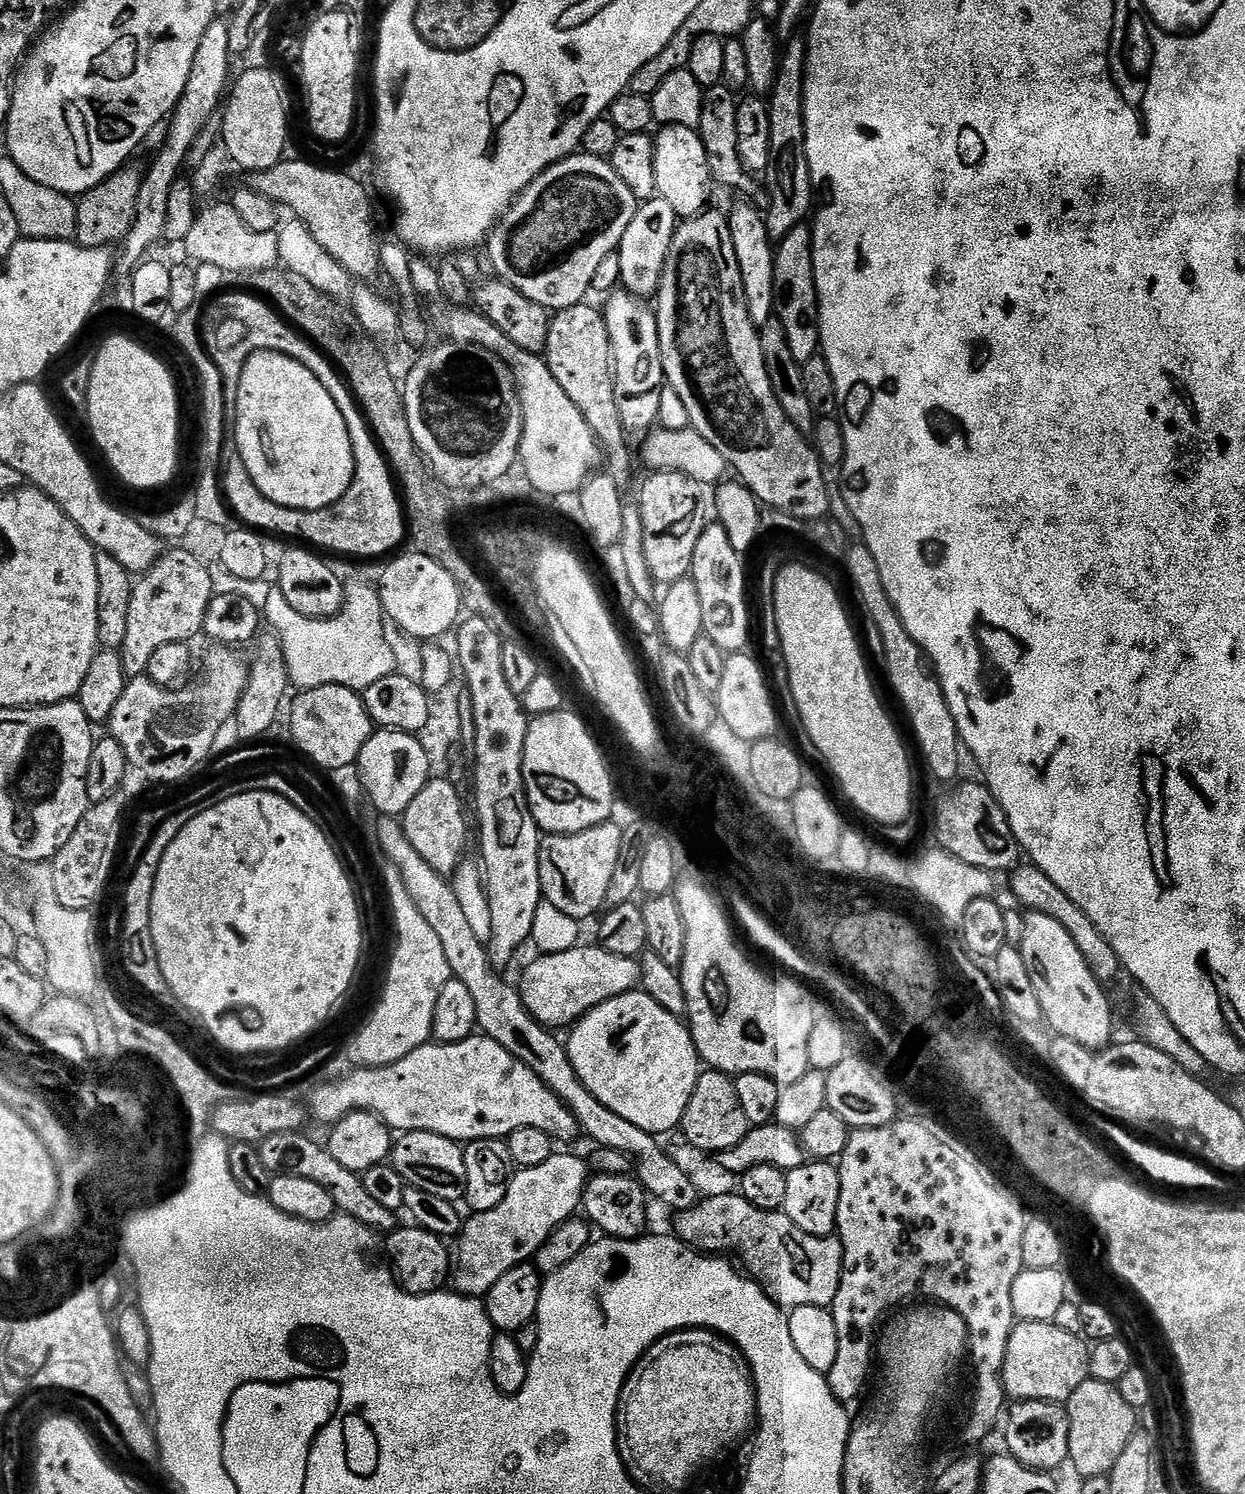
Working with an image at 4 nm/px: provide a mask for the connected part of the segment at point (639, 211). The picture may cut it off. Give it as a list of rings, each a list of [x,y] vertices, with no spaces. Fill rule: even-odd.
[[[660,197],[643,201],[636,209],[626,234],[622,234],[619,246],[620,284],[623,291],[632,292],[641,298],[655,297],[660,288],[662,270],[666,266],[666,254],[670,254],[670,242],[678,227],[678,218],[670,204]]]

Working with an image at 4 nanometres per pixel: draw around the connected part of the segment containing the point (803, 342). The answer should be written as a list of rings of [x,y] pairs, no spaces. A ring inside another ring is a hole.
[[[807,223],[797,225],[774,249],[774,314],[782,322],[782,330],[786,330],[790,354],[794,354],[800,365],[805,364],[820,352],[820,303],[814,278],[811,227]]]

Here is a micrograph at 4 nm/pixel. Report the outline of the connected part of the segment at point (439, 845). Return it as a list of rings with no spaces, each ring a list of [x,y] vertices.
[[[429,779],[426,786],[422,786],[422,790],[418,790],[414,802],[410,802],[410,806],[406,806],[402,823],[404,825],[404,833],[406,838],[410,838],[410,846],[414,846],[414,850],[418,850],[418,854],[422,854],[422,859],[426,861],[426,866],[430,866],[437,872],[439,876],[445,878],[451,877],[461,864],[465,863],[466,856],[464,851],[468,848],[468,820],[470,824],[470,816],[464,813],[464,800],[460,797],[460,792],[451,784],[451,779]]]

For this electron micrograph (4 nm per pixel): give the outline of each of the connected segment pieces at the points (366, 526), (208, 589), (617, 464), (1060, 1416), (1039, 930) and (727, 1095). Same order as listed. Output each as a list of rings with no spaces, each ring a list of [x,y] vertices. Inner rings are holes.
[[[248,290],[227,292],[209,299],[208,308],[206,304],[203,309],[204,348],[207,349],[212,344],[296,344],[296,360],[302,362],[302,366],[316,364],[312,372],[320,372],[320,376],[332,376],[330,398],[334,398],[338,410],[342,410],[342,418],[346,422],[346,430],[350,430],[350,442],[356,455],[356,478],[346,490],[346,494],[342,494],[342,498],[329,508],[317,512],[303,512],[270,502],[266,494],[262,494],[258,486],[254,486],[240,455],[233,455],[232,461],[228,465],[225,463],[222,468],[224,498],[228,501],[233,517],[241,525],[257,533],[273,532],[276,535],[273,537],[276,538],[289,536],[292,539],[289,541],[303,542],[325,553],[341,552],[344,556],[384,556],[387,552],[395,553],[395,548],[406,540],[406,513],[402,507],[402,496],[398,491],[394,473],[384,453],[380,451],[380,445],[376,443],[355,396],[344,396],[344,391],[349,387],[343,375],[334,367],[333,361],[329,360],[311,339],[305,338],[285,320],[267,299]]]
[[[183,546],[173,548],[176,549],[165,551],[156,565],[132,585],[126,642],[122,649],[124,671],[129,677],[145,675],[150,658],[154,658],[160,647],[188,644],[204,631],[206,612],[214,595],[209,565]]]
[[[591,303],[575,304],[569,308],[559,309],[550,319],[550,334],[546,338],[546,346],[542,353],[544,361],[548,363],[550,374],[566,390],[570,402],[578,406],[582,418],[590,426],[590,430],[596,435],[596,439],[602,449],[603,463],[608,463],[606,475],[614,478],[614,486],[622,490],[628,490],[632,484],[632,456],[628,453],[629,437],[622,426],[622,418],[618,414],[618,402],[614,398],[614,370],[612,369],[612,347],[610,346],[610,334],[606,334],[606,322],[603,311],[599,307],[591,308]]]
[[[1021,1400],[1013,1403],[1007,1409],[1002,1432],[1003,1428],[1004,1444],[1008,1447],[1005,1448],[1007,1455],[1013,1456],[1022,1466],[1033,1468],[1035,1472],[1052,1474],[1058,1466],[1062,1466],[1062,1462],[1069,1460],[1070,1418],[1064,1404],[1041,1400]]]
[[[1024,912],[1022,926],[1022,942],[1018,945],[1022,959],[1026,961],[1026,970],[1030,974],[1030,982],[1034,982],[1034,994],[1038,994],[1038,1002],[1042,1006],[1042,1017],[1053,1028],[1056,1036],[1074,1038],[1087,1048],[1097,1050],[1107,1048],[1113,1043],[1112,1037],[1112,1004],[1108,1001],[1105,985],[1090,970],[1082,950],[1078,950],[1078,942],[1070,938],[1066,926],[1054,918],[1041,912]]]
[[[701,1071],[698,1086],[694,1086],[694,1094],[690,1098],[690,1106],[686,1106],[682,1125],[685,1138],[704,1152],[719,1154],[738,1146],[738,1142],[746,1138],[749,1127],[746,1114],[738,1103],[735,1079],[726,1072]]]

